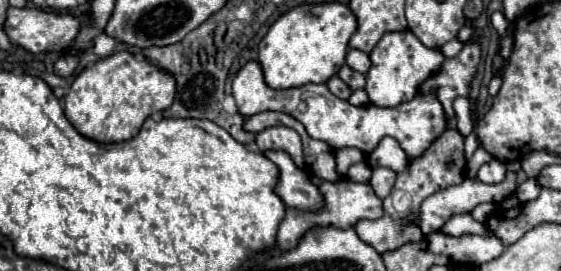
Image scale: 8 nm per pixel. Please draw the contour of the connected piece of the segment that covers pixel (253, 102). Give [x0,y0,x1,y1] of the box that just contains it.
[233,60,447,158]

